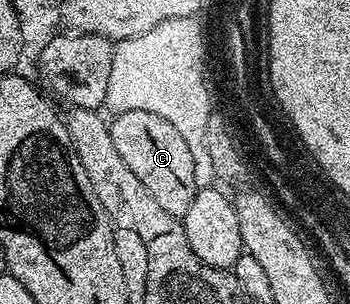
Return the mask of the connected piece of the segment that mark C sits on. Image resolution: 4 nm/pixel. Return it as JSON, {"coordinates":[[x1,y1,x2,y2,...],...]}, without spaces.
{"coordinates":[[151,111,118,113,109,121,109,130,111,139,115,139,115,148,123,155,123,163,135,171,139,183,151,191,155,203,172,217,184,218,199,186,195,183,195,159,191,159,191,147,187,147,183,135,167,119,159,119]]}

